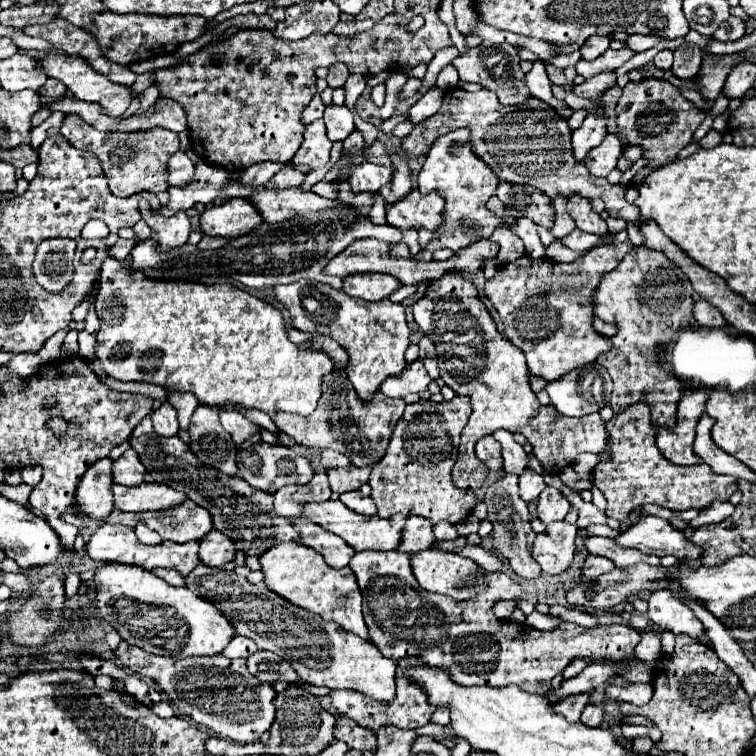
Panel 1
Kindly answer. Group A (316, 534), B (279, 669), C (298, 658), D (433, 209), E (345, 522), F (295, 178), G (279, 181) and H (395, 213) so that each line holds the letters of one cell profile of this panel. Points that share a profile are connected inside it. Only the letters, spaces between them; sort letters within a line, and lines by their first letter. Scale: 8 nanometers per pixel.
A
B
C
D H
E
F G

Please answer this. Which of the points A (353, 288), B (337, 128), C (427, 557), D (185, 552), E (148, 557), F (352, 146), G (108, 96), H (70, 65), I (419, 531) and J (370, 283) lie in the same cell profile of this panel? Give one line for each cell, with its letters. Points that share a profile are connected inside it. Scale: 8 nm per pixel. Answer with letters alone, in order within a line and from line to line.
A J
B
C
D E
F
G H
I

